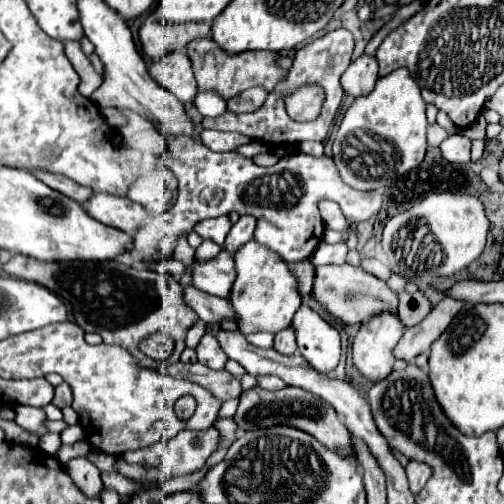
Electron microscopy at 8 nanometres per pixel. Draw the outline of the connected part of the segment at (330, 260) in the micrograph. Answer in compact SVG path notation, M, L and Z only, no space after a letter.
M321 243L317 247L317 253L313 253L311 263L315 267L321 265L343 265L347 257L347 245L345 243L337 243L337 245L329 245L329 243Z

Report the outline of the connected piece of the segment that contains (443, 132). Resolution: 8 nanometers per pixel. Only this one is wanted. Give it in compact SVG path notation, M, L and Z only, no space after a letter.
M435 123L435 125L429 125L429 129L427 129L427 141L429 141L429 145L439 147L439 145L441 145L441 141L443 141L445 137L449 137L447 129L439 127L437 123Z

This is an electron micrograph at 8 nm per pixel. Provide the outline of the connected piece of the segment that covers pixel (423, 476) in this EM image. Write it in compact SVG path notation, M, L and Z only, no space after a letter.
M409 461L409 465L405 467L405 473L407 473L409 489L411 489L413 495L417 495L417 493L425 487L427 479L431 477L431 469L429 469L429 465L425 465L425 463L417 463L417 461Z

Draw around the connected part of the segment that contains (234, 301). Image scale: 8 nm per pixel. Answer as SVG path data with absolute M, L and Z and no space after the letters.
M255 239L241 245L241 249L233 255L237 265L237 279L231 291L231 305L241 315L241 333L253 331L271 331L277 333L289 327L295 311L301 305L301 293L297 285L297 277L291 273L289 265L277 255L273 249L257 243Z

